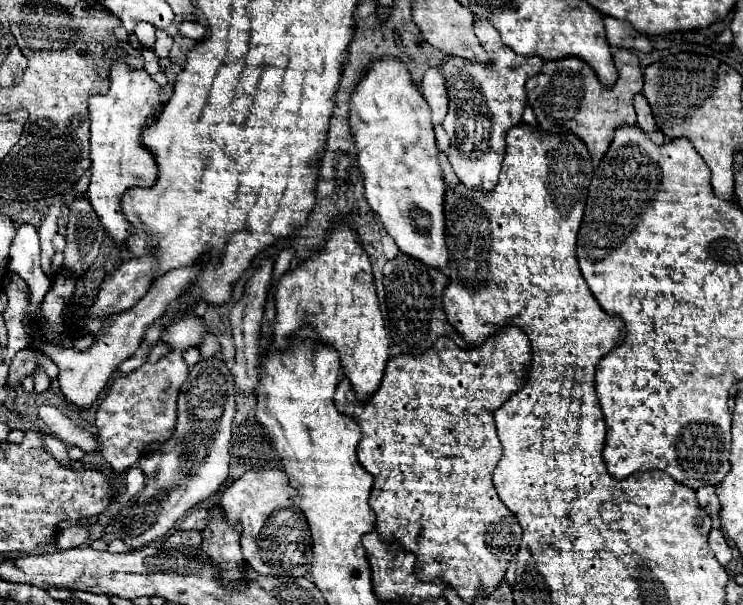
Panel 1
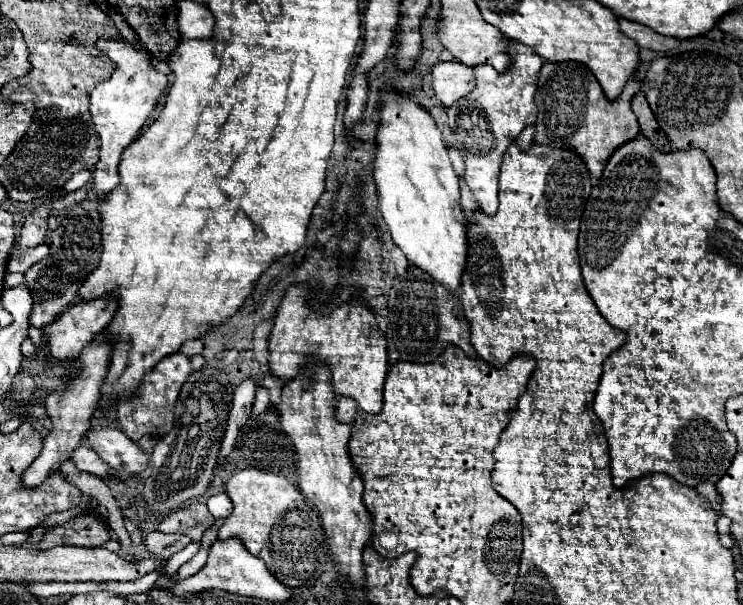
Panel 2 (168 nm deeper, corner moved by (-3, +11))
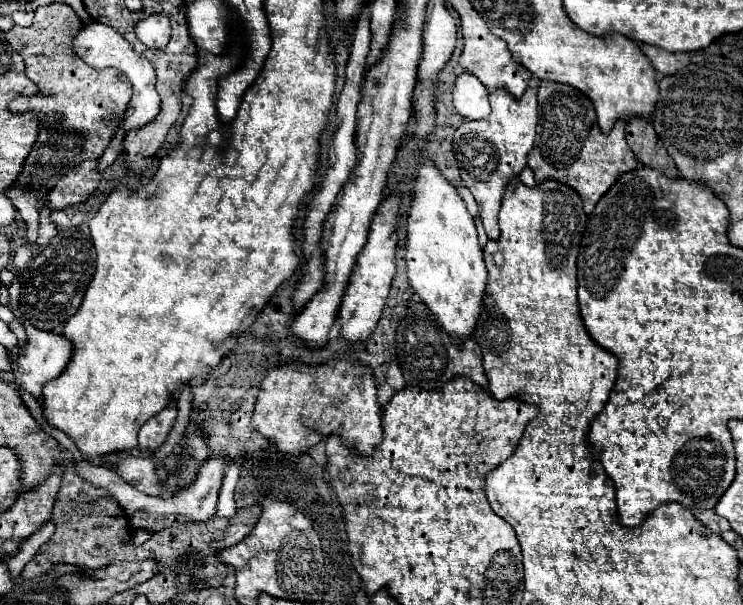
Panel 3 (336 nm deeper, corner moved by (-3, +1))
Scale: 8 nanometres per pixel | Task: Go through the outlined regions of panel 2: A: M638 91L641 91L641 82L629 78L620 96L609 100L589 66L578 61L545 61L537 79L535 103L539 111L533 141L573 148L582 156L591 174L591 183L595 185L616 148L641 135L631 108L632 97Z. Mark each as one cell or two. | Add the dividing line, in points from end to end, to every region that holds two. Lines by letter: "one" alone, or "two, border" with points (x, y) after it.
A: one

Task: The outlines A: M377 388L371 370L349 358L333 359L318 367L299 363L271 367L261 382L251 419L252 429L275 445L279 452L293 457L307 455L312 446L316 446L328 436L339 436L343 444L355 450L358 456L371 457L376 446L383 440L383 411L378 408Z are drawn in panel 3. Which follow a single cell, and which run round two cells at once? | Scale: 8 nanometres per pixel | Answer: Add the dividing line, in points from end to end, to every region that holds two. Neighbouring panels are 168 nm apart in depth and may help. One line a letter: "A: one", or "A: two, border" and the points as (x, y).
A: one

